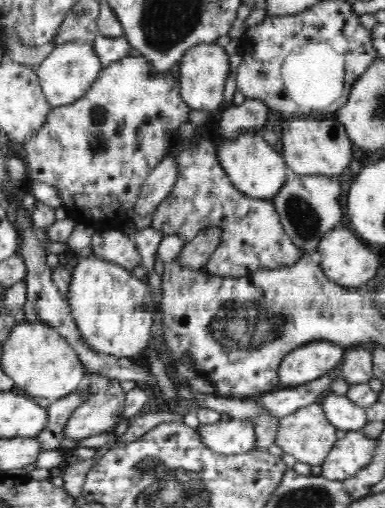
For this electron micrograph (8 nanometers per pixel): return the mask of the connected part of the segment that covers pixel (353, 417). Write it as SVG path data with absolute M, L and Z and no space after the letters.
M329 390L319 401L326 418L340 433L359 431L368 421L366 408L351 401L346 395L337 395Z

